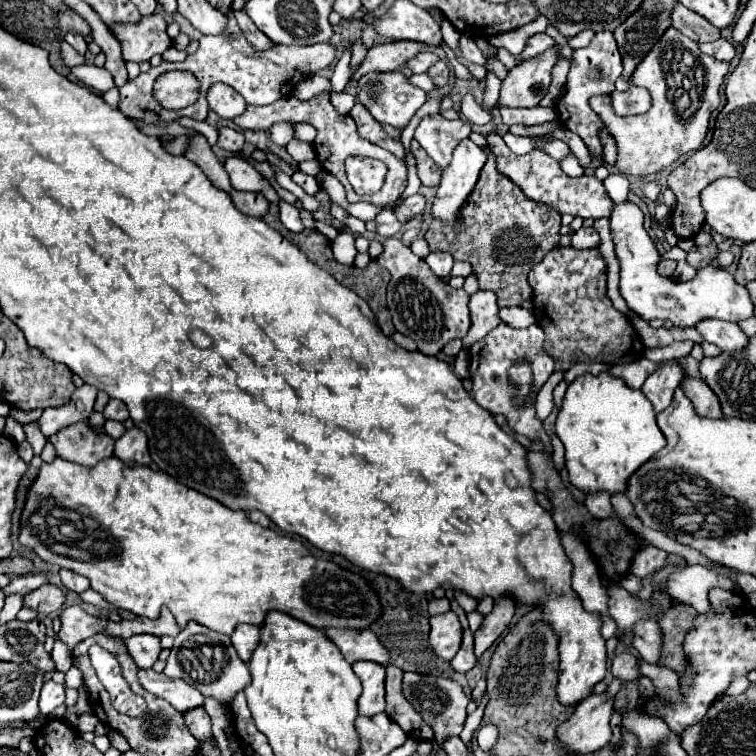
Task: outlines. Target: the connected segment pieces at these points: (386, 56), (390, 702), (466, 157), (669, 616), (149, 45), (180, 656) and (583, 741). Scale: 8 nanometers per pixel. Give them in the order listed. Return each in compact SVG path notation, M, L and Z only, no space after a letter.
M393 41L371 47L363 63L351 73L351 81L359 81L367 73L393 73L401 69L407 59L415 57L415 53L421 53L423 49L427 49L427 45L419 45L415 41Z
M395 665L387 667L387 715L399 723L399 727L417 741L433 739L433 729L423 721L423 717L411 707L401 691L403 671Z
M471 139L457 145L451 163L441 171L437 197L433 203L433 217L447 223L455 223L459 219L463 199L467 199L475 187L485 161L485 151L479 149Z
M677 603L665 611L665 615L659 619L659 627L663 633L663 647L661 647L661 659L657 665L669 667L673 671L681 671L687 665L687 659L683 659L683 637L693 625L697 613L691 605Z
M161 13L141 17L135 23L113 23L111 33L119 39L125 61L149 61L173 45L167 35L167 23Z
M195 623L187 625L187 629L183 629L175 637L175 645L167 659L165 675L173 677L173 679L181 677L189 685L197 687L205 697L217 699L221 705L229 705L235 699L235 695L251 683L249 667L235 653L231 639L227 635L215 633L215 631L211 631L203 625L195 625Z
M605 693L589 695L585 701L581 701L573 715L557 729L565 755L587 755L605 747L613 735L609 727L611 713L613 699L607 699Z

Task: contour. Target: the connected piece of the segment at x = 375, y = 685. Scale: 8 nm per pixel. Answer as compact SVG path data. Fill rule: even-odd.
M357 661L353 665L355 675L363 683L363 693L359 697L359 715L373 717L385 711L385 669L371 661Z

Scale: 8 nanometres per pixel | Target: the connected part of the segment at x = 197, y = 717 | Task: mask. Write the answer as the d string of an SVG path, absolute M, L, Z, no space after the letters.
M193 709L191 713L185 713L183 717L185 717L185 723L193 737L197 737L199 741L209 741L213 737L211 719L205 713L205 709Z

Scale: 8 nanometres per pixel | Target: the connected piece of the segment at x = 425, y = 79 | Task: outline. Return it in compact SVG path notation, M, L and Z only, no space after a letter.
M427 73L412 74L409 77L409 81L417 87L419 86L425 92L429 92L435 87L432 79L427 75Z

